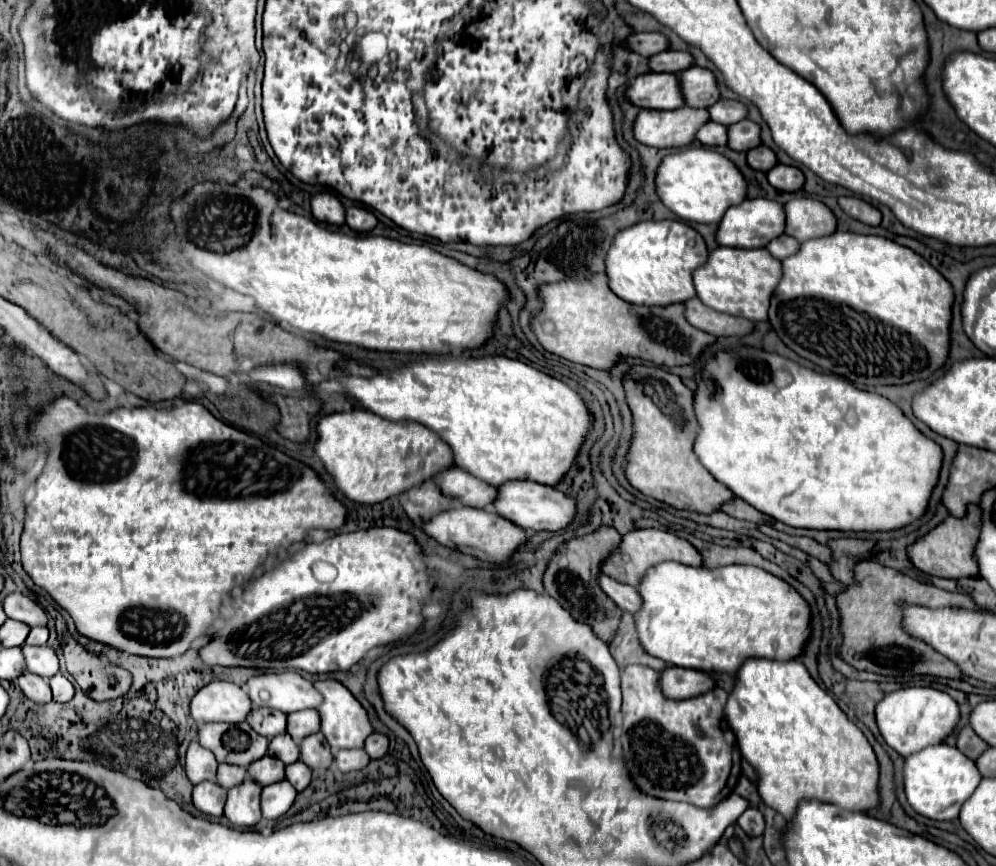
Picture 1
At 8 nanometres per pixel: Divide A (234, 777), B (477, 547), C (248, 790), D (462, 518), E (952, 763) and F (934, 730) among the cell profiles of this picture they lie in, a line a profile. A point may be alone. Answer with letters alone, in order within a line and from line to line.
A
B D
C
E
F

